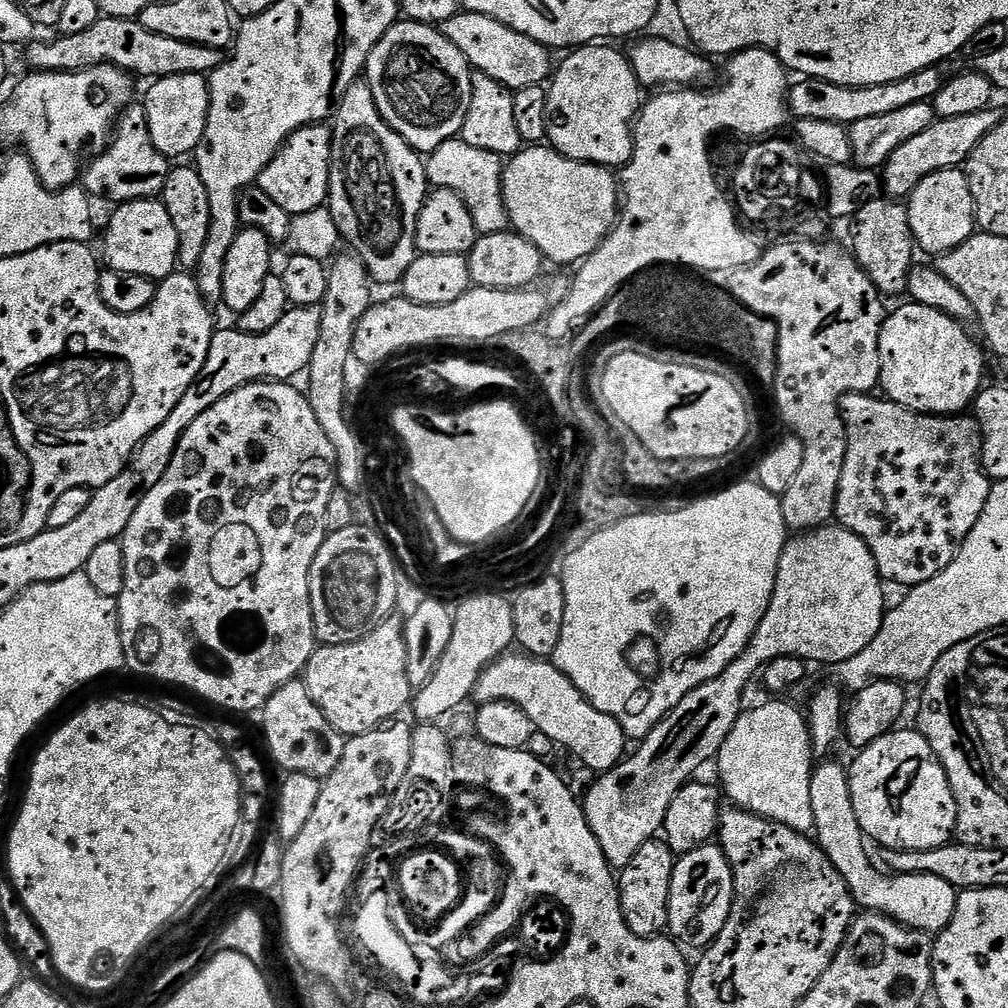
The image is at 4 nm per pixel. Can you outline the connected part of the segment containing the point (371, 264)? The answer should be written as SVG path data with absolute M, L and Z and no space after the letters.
M361 78L353 82L334 113L332 165L326 204L331 209L343 243L348 243L352 247L349 249L368 267L368 275L377 285L399 285L404 279L406 270L410 270L410 266L415 262L418 255L416 223L429 191L428 173L421 153L415 152L384 121L374 102L374 94L367 79Z

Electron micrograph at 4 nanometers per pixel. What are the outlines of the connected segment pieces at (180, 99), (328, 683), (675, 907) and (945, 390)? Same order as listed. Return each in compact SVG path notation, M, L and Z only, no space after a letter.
M174 74L149 83L148 97L142 100L146 122L150 122L150 138L164 156L175 158L195 153L206 130L210 106L208 82L198 74Z
M389 618L358 642L317 647L304 667L302 679L318 710L322 710L330 726L334 726L334 730L338 730L346 738L361 736L363 732L370 732L373 728L399 717L396 715L407 704L409 707L414 696L414 689L406 678L406 638L403 623L399 619L396 621L396 618Z
M719 843L703 844L698 850L690 850L690 854L679 857L673 863L667 931L681 945L693 944L700 950L711 944L720 935L733 912L732 868Z
M905 302L897 312L889 311L884 317L884 325L880 331L880 382L879 391L883 393L887 399L893 400L898 406L902 406L911 412L922 412L925 416L951 416L953 414L963 413L963 408L975 401L978 393L981 391L984 380L984 358L980 354L980 348L974 341L968 337L968 332L961 321L956 320L953 316L942 314L933 308L927 308L921 304Z

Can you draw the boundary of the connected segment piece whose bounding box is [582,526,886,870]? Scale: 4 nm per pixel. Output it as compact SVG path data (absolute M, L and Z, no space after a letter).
M839 526L813 528L811 532L793 535L785 543L778 562L772 600L743 654L730 662L730 666L726 666L718 678L690 690L690 694L686 694L686 698L682 698L682 702L678 702L678 706L668 712L663 722L639 741L637 748L640 749L633 756L631 753L621 760L618 767L593 779L596 781L588 797L583 797L584 813L590 822L590 830L594 830L594 838L598 838L598 846L602 846L602 854L606 854L606 862L613 870L626 867L630 858L642 850L644 843L663 829L666 810L670 810L674 794L678 794L678 790L682 790L695 777L692 775L707 760L715 761L719 757L722 742L726 742L730 730L734 730L734 722L745 707L744 687L751 682L752 675L755 672L757 675L765 664L779 656L797 656L805 662L817 660L820 664L839 666L854 658L854 654L862 654L862 650L874 642L874 634L878 634L884 621L886 603L883 586L880 571L866 542L850 530Z

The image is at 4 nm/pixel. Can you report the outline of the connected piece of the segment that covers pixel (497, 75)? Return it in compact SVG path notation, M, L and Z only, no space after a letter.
M461 10L446 18L438 27L444 37L462 50L475 71L490 74L490 78L506 89L541 86L553 75L553 53L545 45L486 14Z

